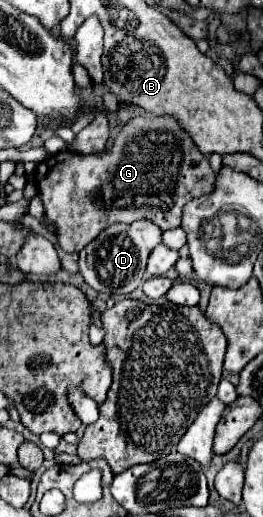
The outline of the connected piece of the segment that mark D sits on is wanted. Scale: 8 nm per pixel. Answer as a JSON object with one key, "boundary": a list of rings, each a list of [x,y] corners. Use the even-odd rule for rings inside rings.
{"boundary":[[[151,221],[109,225],[103,233],[97,235],[95,241],[91,241],[79,253],[79,271],[83,279],[99,293],[127,295],[143,285],[147,259],[159,243],[161,243],[161,229],[155,227]]]}

